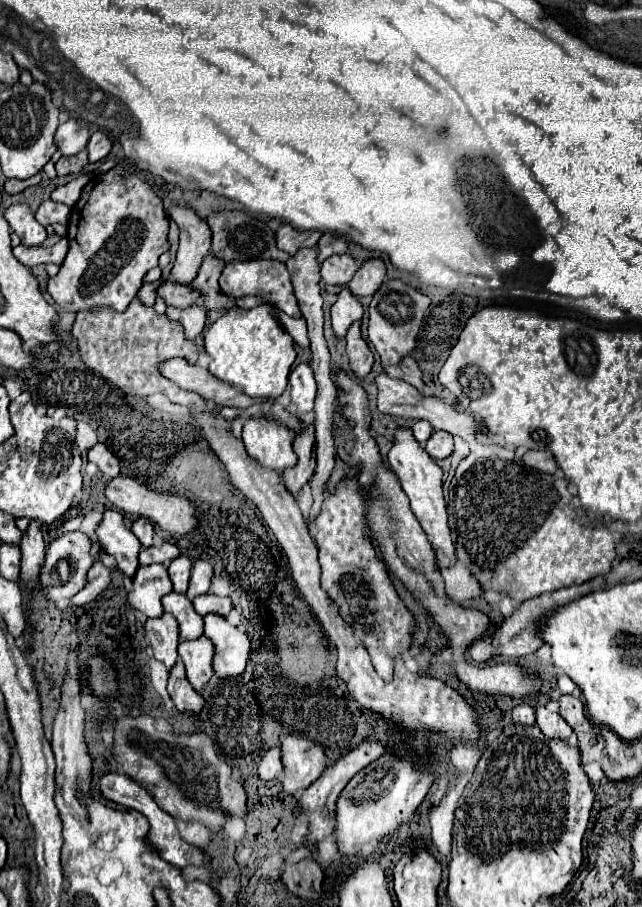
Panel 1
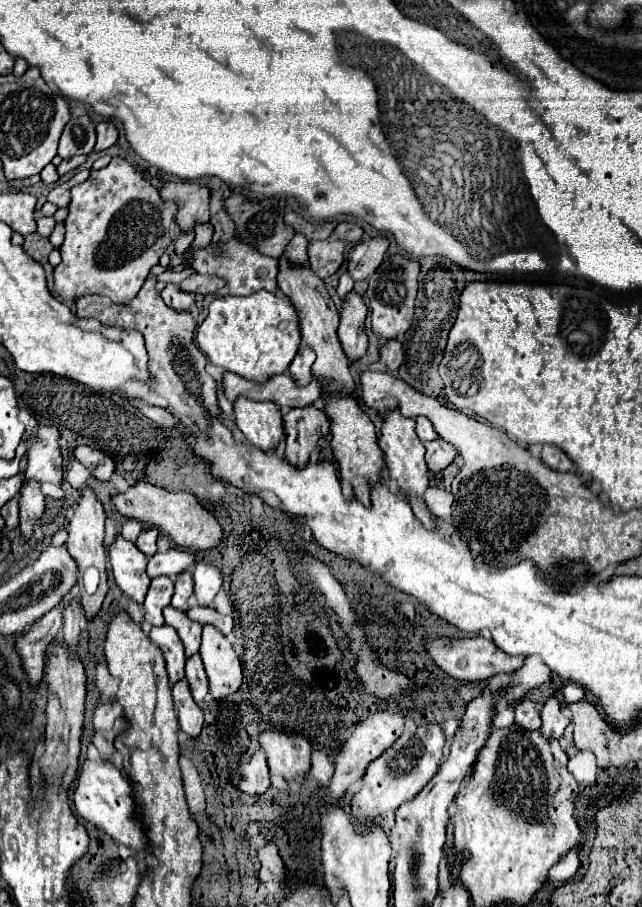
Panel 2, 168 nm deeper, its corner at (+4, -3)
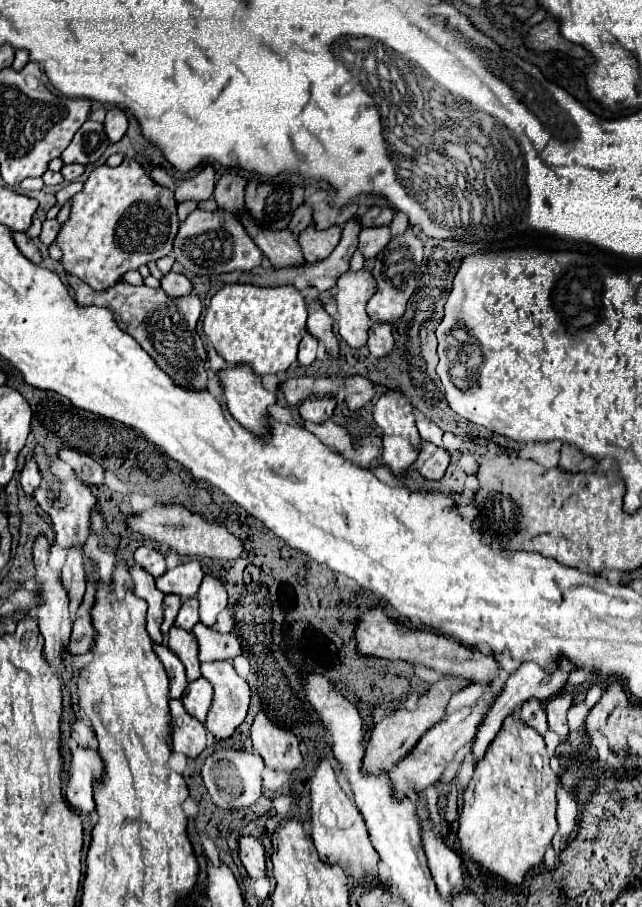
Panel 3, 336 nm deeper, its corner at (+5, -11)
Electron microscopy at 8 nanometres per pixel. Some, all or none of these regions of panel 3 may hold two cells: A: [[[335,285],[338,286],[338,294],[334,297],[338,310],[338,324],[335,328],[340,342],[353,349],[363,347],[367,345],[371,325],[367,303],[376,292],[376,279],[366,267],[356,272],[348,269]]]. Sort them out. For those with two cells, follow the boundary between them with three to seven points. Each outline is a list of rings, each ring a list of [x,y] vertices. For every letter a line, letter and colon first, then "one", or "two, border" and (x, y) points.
A: one

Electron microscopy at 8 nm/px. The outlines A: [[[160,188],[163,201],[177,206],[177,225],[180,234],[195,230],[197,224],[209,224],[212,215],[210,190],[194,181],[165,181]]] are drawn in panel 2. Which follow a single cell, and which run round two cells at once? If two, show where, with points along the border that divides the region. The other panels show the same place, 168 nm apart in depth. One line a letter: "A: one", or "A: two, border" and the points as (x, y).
A: one

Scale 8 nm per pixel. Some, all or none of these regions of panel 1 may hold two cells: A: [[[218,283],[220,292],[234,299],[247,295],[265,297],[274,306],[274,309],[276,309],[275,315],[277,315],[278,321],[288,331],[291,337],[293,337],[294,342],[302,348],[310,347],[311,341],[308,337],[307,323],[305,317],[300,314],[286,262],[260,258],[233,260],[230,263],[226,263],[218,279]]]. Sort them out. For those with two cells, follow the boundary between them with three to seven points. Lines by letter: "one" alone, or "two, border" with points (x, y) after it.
A: two, border (274, 306), (288, 315), (294, 317), (300, 315)

